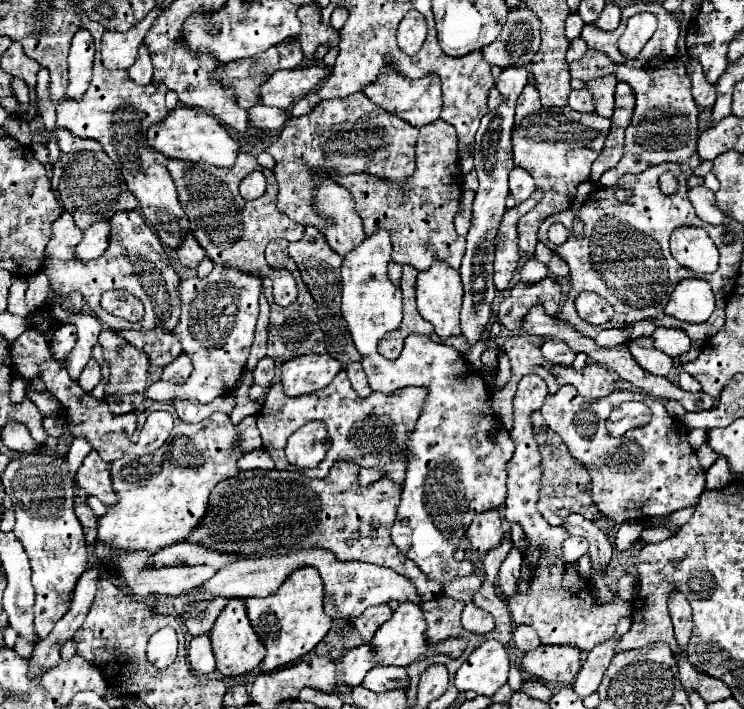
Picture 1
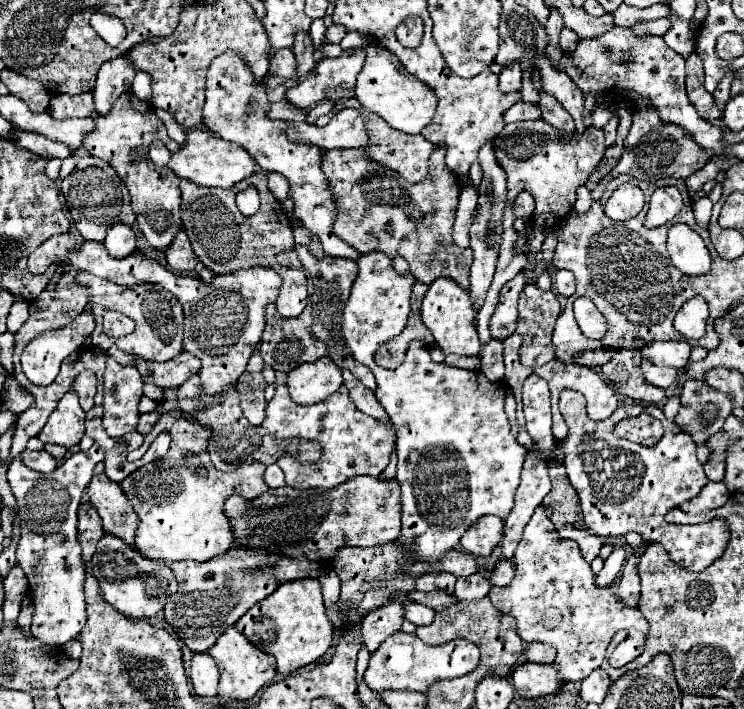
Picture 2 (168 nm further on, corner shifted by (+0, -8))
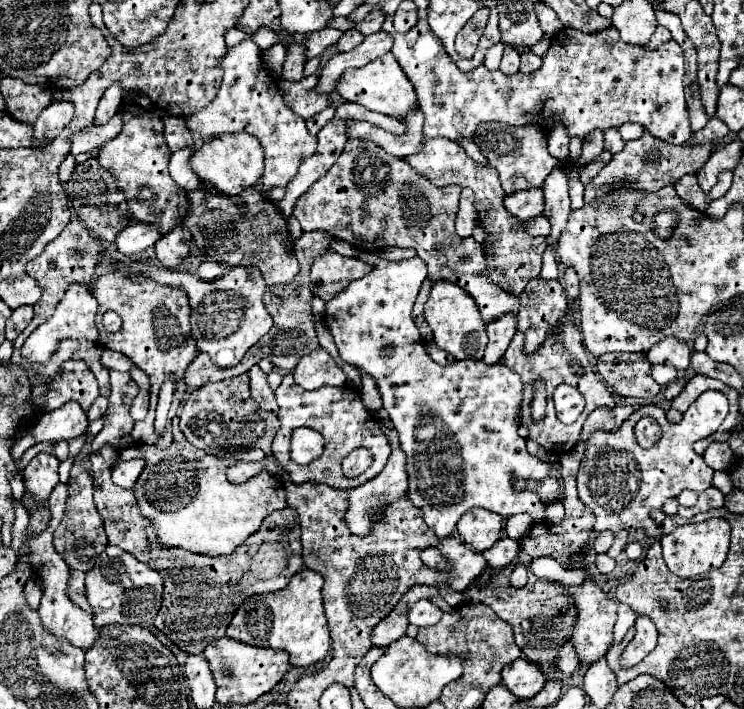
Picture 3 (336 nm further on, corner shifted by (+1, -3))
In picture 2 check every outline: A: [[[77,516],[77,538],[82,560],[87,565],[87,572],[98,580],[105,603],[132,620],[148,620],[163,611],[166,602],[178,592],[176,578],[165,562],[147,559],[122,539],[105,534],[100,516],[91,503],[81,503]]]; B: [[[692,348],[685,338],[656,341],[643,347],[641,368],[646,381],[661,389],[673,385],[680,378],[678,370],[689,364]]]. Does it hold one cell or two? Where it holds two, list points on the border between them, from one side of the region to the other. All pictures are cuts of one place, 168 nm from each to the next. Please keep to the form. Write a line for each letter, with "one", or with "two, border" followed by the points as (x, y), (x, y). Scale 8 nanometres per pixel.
A: two, border (104, 533), (97, 542), (87, 565)
B: two, border (644, 360), (647, 359), (657, 366), (670, 366), (677, 370)

